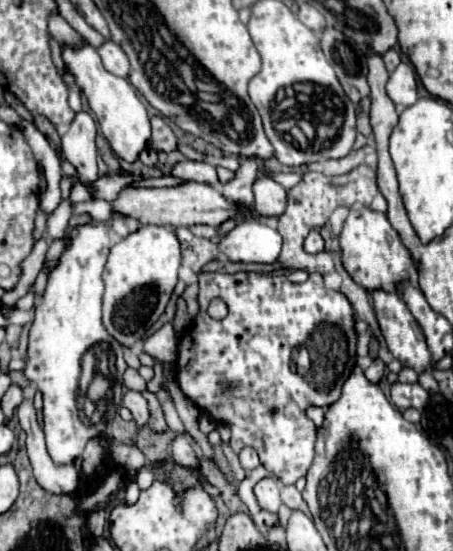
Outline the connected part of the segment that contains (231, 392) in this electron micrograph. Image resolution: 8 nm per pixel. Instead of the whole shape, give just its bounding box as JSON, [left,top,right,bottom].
[177,272,357,484]

